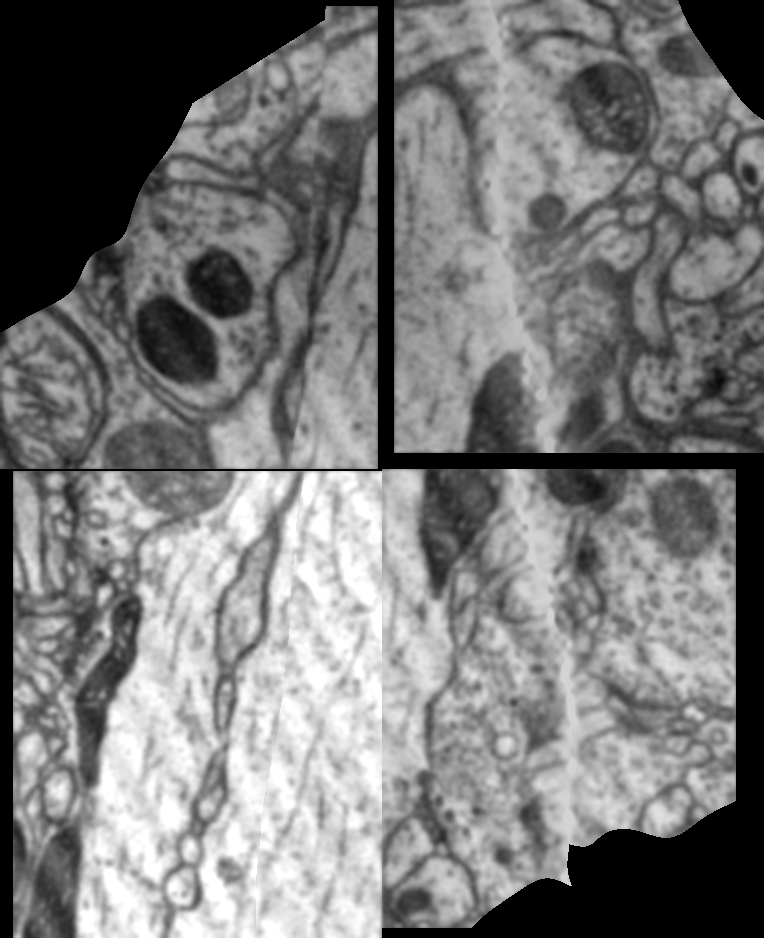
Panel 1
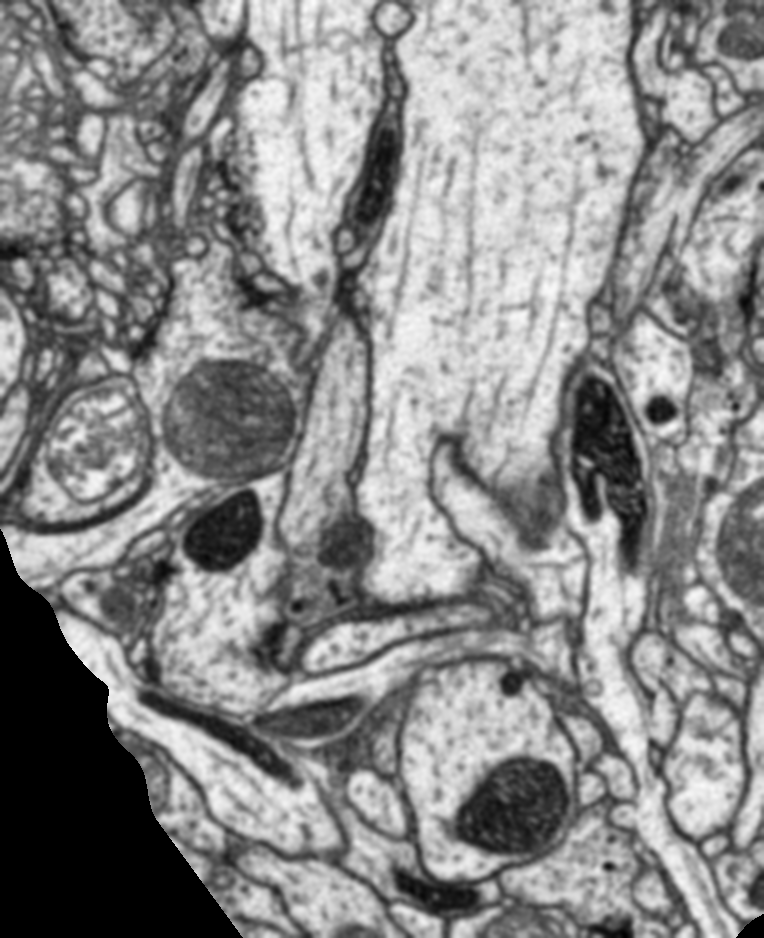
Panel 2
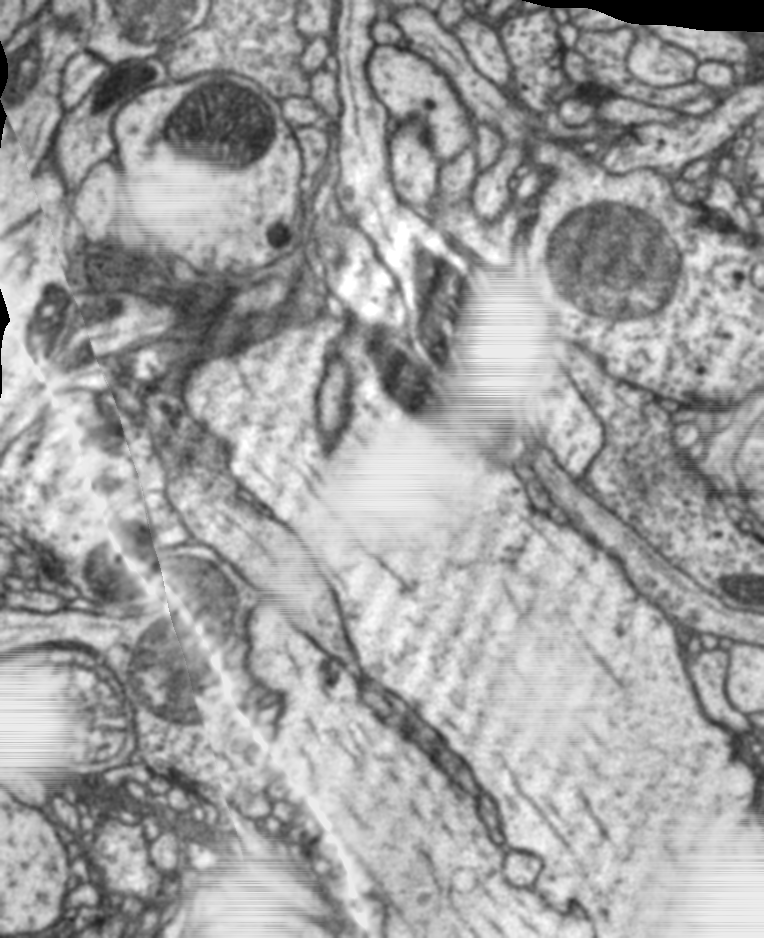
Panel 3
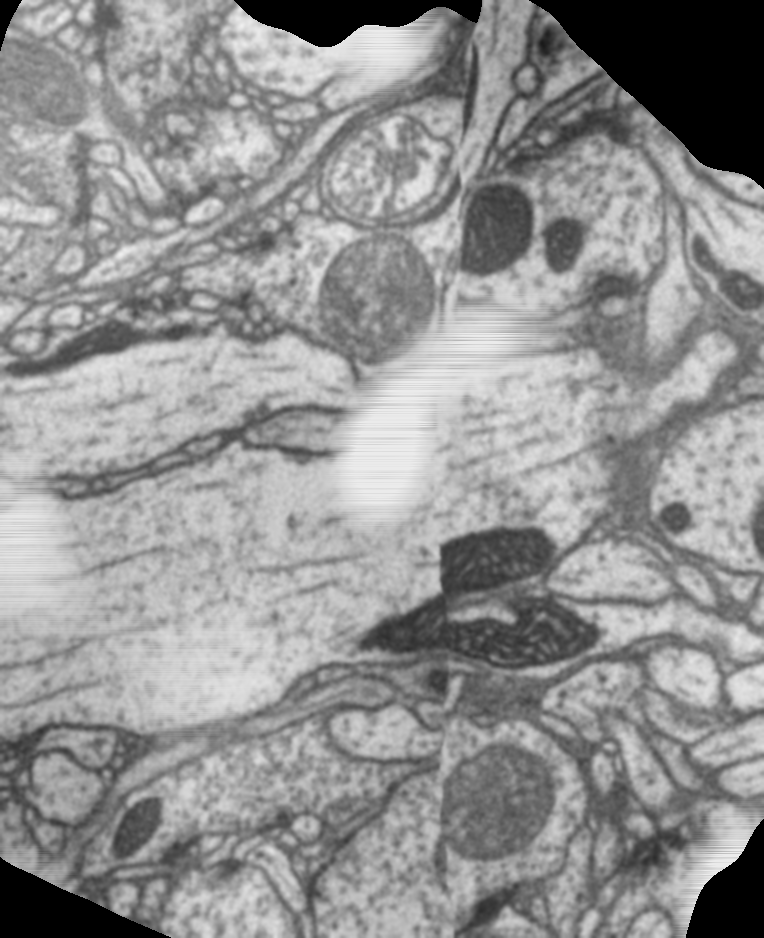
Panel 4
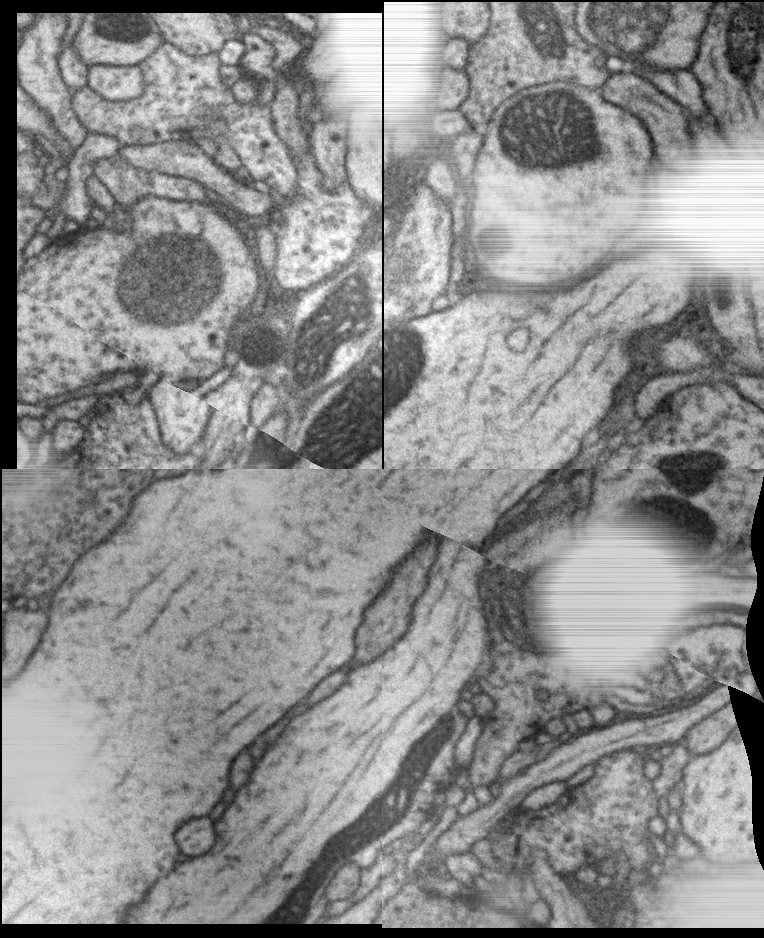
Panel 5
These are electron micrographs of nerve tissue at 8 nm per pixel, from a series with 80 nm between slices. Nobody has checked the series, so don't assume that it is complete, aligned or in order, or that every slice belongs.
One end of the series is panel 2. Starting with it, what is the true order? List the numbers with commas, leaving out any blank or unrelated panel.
2, 3, 4, 5, 1

